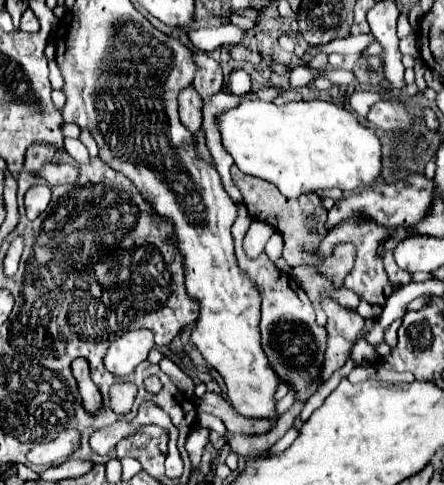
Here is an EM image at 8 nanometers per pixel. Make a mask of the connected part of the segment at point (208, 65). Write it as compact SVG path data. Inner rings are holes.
M194 52L192 60L198 66L198 72L194 78L194 88L198 90L198 94L202 98L210 98L212 94L220 92L224 84L224 74L222 74L220 64L204 52Z

